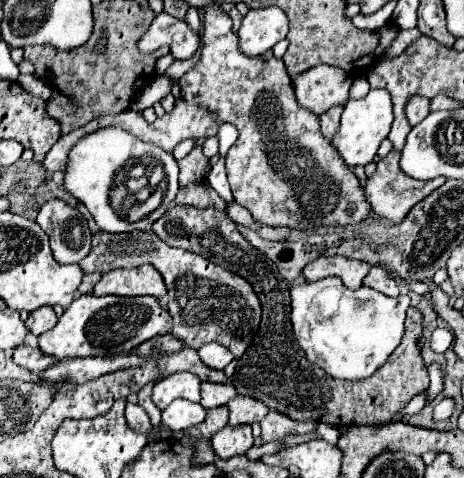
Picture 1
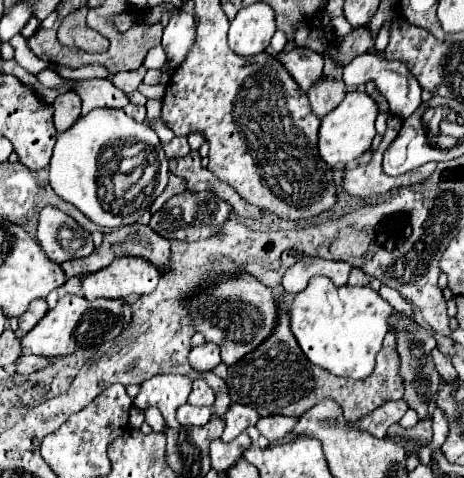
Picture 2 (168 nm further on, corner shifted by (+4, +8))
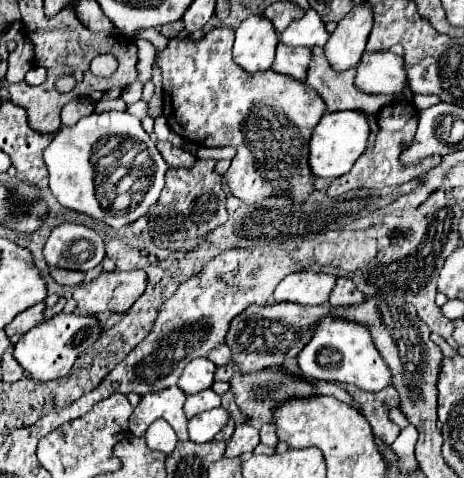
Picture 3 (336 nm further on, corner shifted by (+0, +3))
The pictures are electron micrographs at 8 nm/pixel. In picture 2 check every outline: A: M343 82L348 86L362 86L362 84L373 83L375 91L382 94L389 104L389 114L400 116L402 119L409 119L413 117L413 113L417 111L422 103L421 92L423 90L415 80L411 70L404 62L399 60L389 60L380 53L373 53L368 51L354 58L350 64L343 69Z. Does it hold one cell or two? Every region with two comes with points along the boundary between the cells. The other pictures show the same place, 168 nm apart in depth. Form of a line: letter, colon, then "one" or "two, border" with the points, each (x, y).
A: one

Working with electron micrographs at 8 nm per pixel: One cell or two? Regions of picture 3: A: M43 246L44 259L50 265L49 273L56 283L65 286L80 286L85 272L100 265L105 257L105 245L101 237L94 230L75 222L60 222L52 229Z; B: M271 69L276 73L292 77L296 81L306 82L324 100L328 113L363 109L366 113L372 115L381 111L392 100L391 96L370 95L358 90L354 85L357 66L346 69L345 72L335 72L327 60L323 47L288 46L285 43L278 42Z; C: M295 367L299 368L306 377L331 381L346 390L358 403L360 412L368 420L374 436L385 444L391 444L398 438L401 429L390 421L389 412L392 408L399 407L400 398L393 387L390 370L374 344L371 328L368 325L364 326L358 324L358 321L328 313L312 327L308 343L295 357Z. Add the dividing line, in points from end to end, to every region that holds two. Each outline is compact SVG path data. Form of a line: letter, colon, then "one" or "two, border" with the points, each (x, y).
A: two, border (50, 268), (61, 267), (84, 272)
B: two, border (311, 48), (312, 58), (306, 70), (306, 81)
C: two, border (333, 382), (350, 383), (370, 391), (376, 391), (390, 383), (392, 384)

